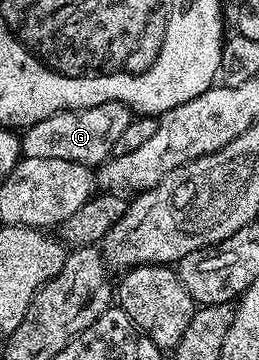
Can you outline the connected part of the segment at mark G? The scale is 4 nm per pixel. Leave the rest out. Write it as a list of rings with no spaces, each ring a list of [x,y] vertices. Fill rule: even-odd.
[[[104,103],[84,107],[78,111],[60,111],[35,125],[24,128],[19,135],[19,151],[27,159],[47,157],[96,169],[113,155],[115,141],[119,133],[127,129],[130,118],[129,108],[124,107],[122,103]]]

